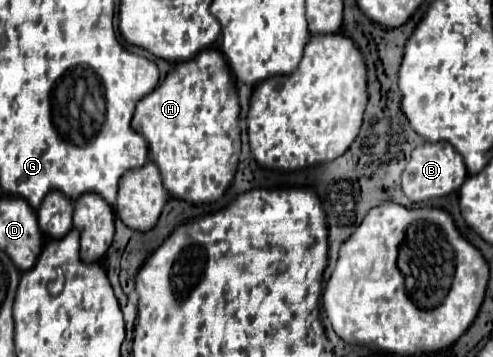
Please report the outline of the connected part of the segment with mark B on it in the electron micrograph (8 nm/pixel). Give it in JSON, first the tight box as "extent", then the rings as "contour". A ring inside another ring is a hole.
{"extent":[402,142,468,202],"contour":[[[426,142],[414,148],[412,158],[402,172],[402,190],[410,198],[410,202],[426,202],[456,192],[464,184],[466,176],[468,172],[462,156],[448,142]]]}

